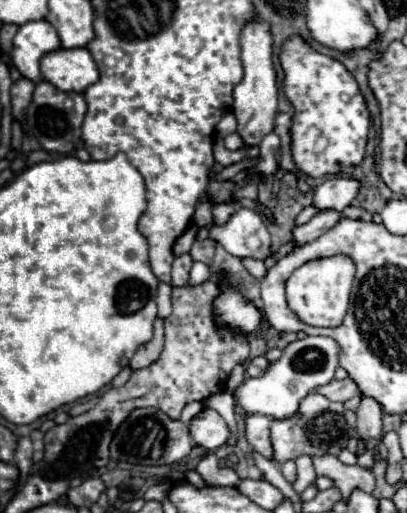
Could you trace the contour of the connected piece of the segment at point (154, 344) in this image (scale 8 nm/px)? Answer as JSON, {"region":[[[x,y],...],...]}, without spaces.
{"region":[[[157,319],[155,321],[155,335],[153,335],[153,339],[149,343],[145,343],[145,345],[139,347],[139,351],[131,359],[129,367],[133,371],[145,369],[147,365],[151,365],[151,363],[157,361],[157,357],[161,355],[161,351],[163,351],[163,319]]]}

